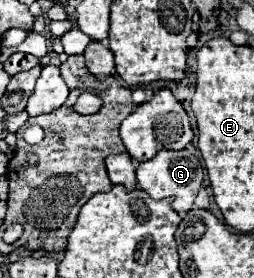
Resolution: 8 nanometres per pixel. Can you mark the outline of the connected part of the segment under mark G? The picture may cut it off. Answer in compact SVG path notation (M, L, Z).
M162 149L160 153L156 153L156 157L152 157L150 161L142 161L138 165L136 177L138 177L138 185L152 199L174 197L173 209L178 213L186 213L194 207L196 193L198 193L198 189L202 187L202 181L204 181L204 169L202 169L202 161L188 149L180 149L180 151Z

